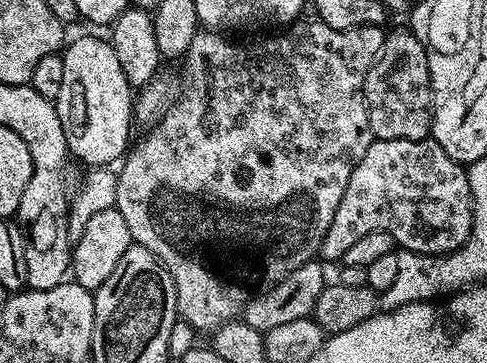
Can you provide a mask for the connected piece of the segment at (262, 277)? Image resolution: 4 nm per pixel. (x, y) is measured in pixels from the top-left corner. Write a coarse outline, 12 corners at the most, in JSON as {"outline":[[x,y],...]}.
{"outline":[[385,29],[197,32],[116,172],[211,334],[319,253]]}

